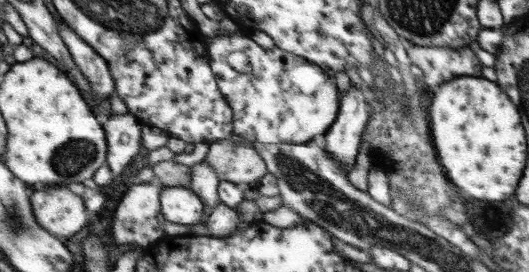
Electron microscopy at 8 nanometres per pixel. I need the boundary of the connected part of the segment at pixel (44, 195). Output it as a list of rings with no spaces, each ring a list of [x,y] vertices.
[[[47,188],[35,192],[35,214],[39,214],[39,222],[47,226],[55,236],[75,236],[87,226],[87,203],[84,195],[75,194],[71,188]]]

